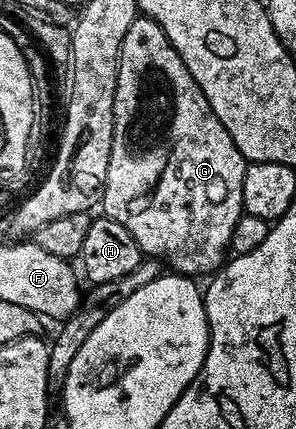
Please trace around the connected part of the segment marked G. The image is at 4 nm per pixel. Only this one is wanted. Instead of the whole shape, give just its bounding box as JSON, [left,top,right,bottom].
[99,16,246,276]

